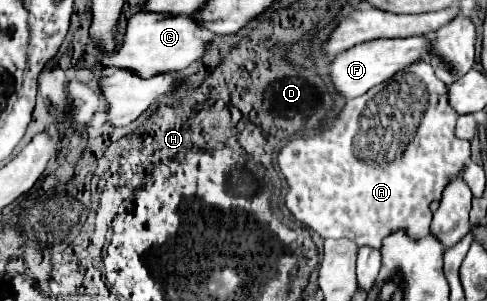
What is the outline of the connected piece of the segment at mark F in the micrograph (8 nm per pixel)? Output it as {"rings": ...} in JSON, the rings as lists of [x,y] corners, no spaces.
{"rings":[[[415,36],[415,38],[399,38],[399,40],[373,40],[357,44],[345,52],[341,52],[329,66],[331,82],[345,98],[357,98],[365,94],[369,88],[389,80],[393,74],[405,70],[407,66],[421,62],[425,54],[431,50],[431,38]]]}

